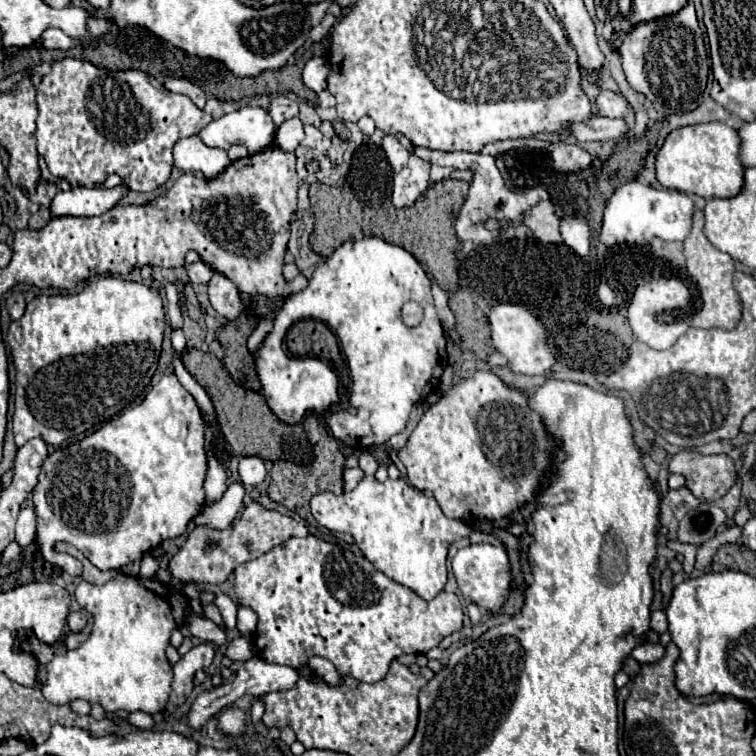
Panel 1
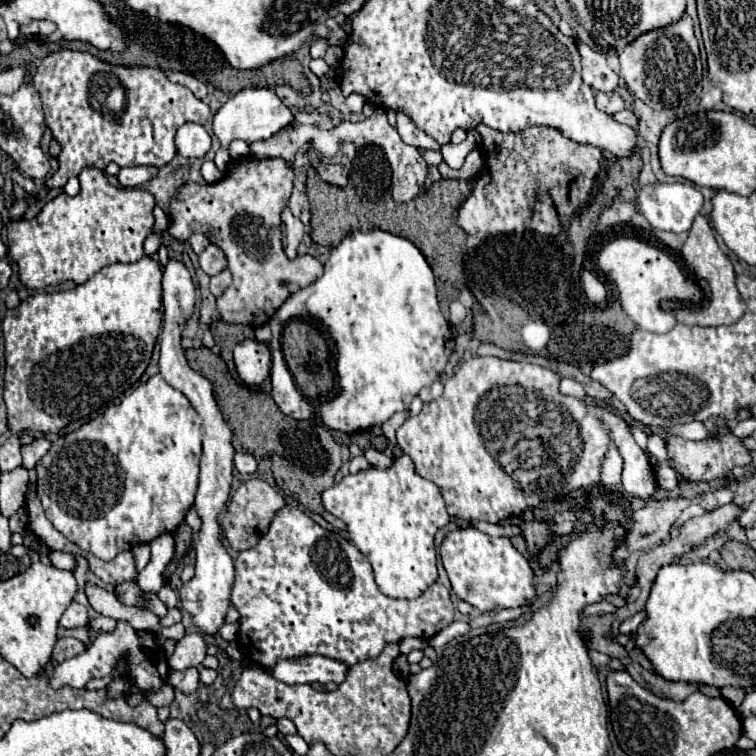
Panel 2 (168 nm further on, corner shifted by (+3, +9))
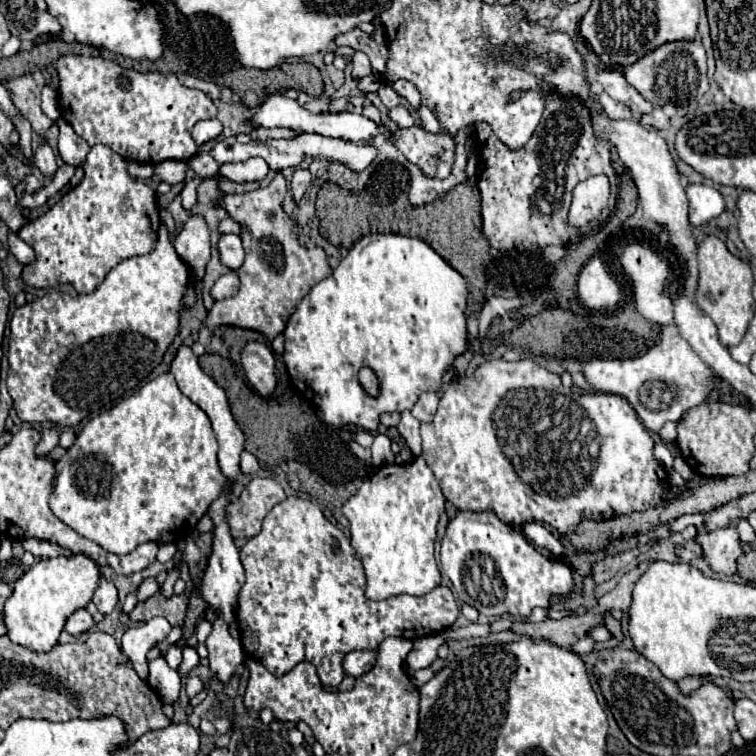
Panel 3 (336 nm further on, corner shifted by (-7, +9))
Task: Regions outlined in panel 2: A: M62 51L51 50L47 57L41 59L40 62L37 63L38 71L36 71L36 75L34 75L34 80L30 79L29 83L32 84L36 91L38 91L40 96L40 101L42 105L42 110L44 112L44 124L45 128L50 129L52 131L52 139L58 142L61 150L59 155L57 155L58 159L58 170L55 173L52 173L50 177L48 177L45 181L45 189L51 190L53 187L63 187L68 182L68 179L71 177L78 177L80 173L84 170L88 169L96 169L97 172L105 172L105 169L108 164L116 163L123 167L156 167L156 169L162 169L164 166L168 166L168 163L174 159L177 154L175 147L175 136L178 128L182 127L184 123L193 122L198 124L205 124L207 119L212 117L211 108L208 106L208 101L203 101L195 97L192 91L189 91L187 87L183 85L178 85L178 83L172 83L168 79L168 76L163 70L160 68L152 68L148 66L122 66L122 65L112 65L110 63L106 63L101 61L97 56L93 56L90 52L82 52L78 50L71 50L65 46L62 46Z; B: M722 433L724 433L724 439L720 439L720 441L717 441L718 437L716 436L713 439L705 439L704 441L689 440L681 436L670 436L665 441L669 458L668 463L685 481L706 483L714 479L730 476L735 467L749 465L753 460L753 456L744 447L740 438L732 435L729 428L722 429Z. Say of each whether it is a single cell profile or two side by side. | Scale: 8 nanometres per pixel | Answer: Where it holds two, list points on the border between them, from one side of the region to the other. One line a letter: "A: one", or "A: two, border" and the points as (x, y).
A: one
B: one

